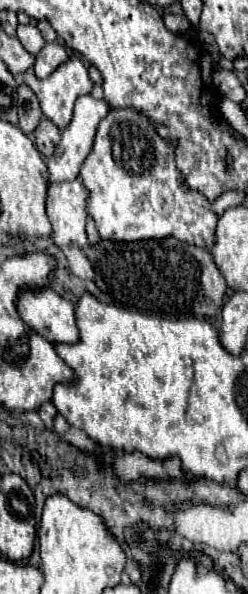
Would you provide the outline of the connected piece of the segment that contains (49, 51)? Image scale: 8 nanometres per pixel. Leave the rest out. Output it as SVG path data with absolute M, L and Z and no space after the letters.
M57 41L53 43L45 43L45 47L39 51L39 55L35 57L35 65L33 71L39 79L47 79L61 63L65 63L69 59L65 47Z

